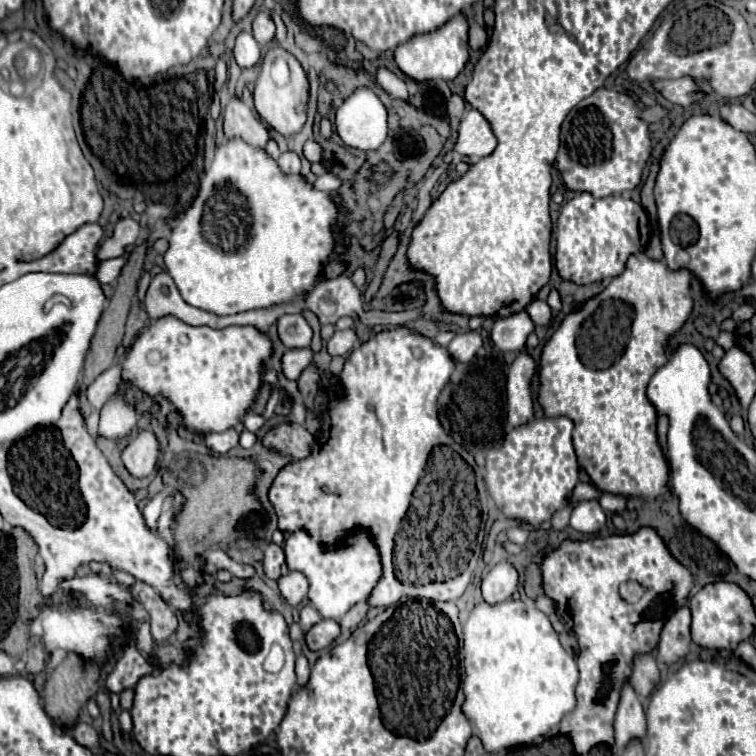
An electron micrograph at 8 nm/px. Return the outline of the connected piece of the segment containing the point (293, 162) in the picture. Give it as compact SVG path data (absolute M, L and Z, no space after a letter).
M286 151L278 159L278 167L280 171L284 171L284 175L296 175L300 173L300 157L292 151Z

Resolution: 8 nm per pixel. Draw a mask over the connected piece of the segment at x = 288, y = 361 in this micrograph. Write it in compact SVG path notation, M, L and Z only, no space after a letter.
M290 349L282 355L282 373L296 381L300 373L310 365L312 361L312 351L310 349Z

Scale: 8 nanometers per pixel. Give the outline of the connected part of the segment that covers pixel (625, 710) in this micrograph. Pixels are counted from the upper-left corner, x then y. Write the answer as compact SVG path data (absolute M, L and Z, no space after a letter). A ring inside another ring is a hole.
M624 685L622 689L622 699L616 711L616 721L614 721L614 731L616 731L616 747L624 749L632 739L644 741L646 737L646 719L644 719L644 709L640 703L640 697L634 693L632 685Z

